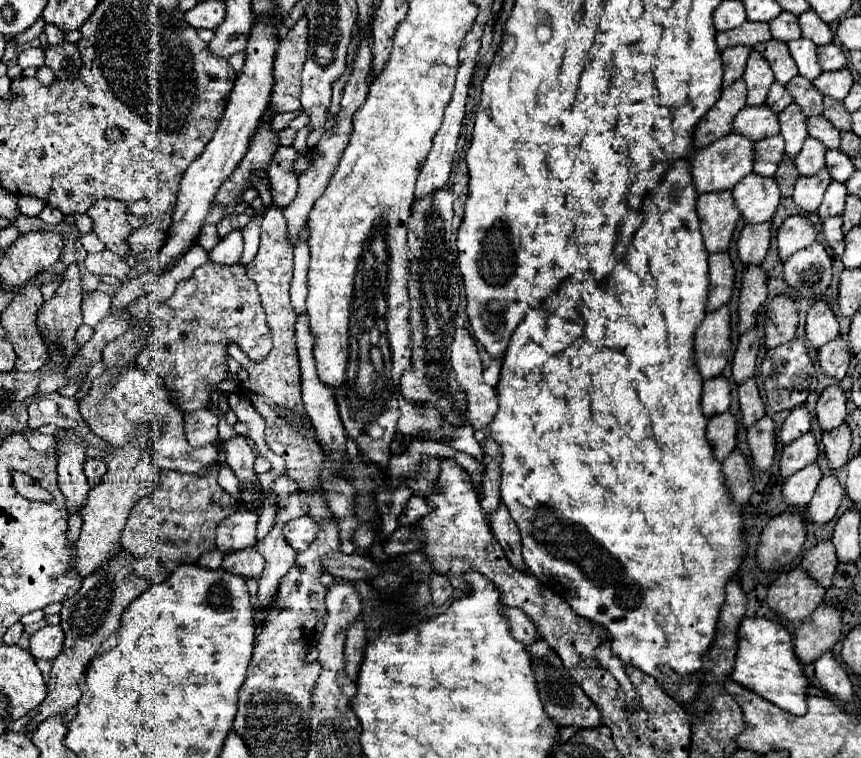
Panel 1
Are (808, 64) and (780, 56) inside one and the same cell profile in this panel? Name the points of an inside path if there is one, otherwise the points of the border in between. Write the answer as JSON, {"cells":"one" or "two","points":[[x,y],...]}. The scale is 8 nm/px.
{"cells":"two","points":[[788,44],[790,55],[792,55],[794,61],[796,62],[799,74]]}

